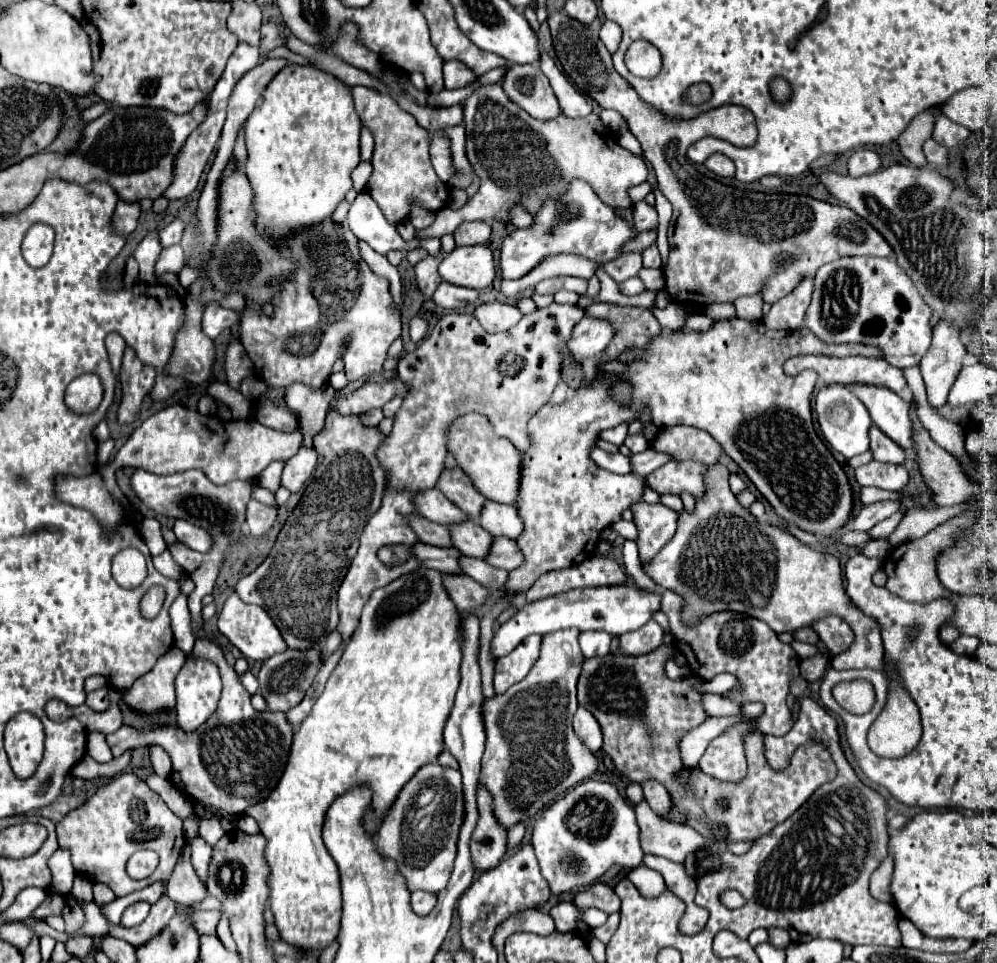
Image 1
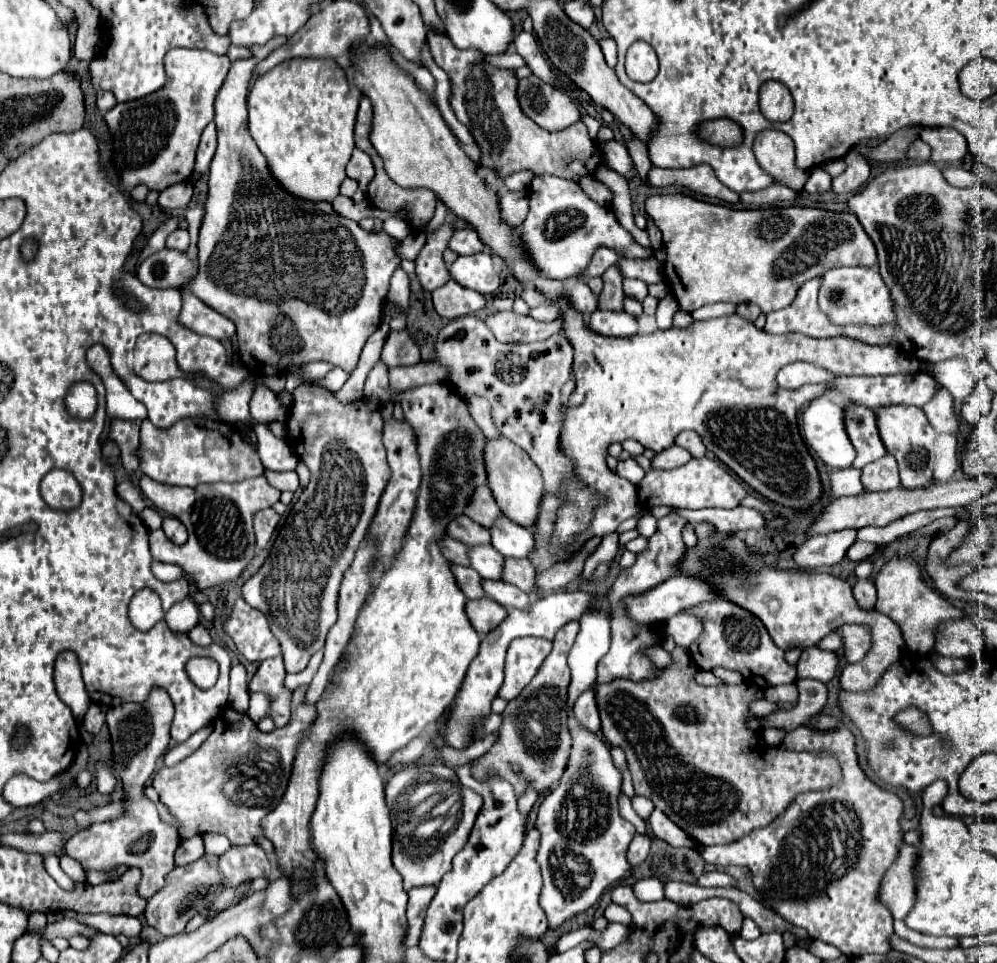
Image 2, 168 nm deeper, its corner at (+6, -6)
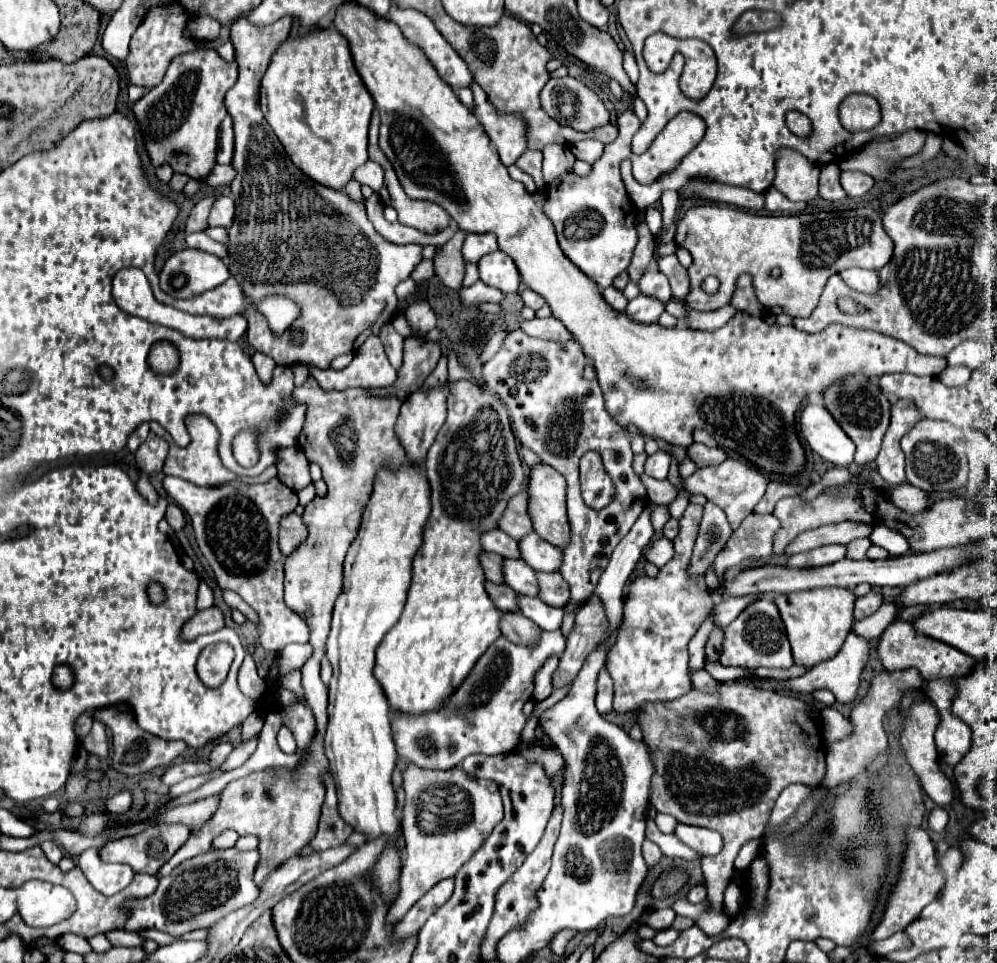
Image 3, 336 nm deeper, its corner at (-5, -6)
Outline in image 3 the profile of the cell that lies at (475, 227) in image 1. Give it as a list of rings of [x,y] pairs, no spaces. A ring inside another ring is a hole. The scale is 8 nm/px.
[[[468,233],[466,241],[464,241],[464,247],[462,247],[462,253],[464,253],[466,261],[478,263],[484,255],[494,253],[496,249],[498,249],[496,235],[492,235],[492,233],[480,233],[480,235]]]

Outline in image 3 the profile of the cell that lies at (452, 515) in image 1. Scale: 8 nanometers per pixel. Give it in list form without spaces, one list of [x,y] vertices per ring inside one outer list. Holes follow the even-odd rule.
[[[494,529],[494,531],[484,533],[482,535],[482,547],[484,547],[484,551],[498,553],[500,557],[506,557],[506,559],[520,559],[518,541],[512,539],[510,535],[506,535],[500,529]]]

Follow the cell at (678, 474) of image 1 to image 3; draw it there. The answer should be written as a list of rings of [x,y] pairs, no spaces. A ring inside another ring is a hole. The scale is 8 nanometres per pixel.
[[[726,459],[720,465],[698,469],[692,477],[688,477],[684,481],[684,487],[686,487],[688,493],[706,495],[708,501],[718,505],[726,513],[728,523],[734,531],[742,523],[742,519],[748,517],[754,511],[754,505],[764,497],[768,483],[770,483],[770,473],[762,471],[760,467],[750,465],[746,461],[738,461],[738,459]]]

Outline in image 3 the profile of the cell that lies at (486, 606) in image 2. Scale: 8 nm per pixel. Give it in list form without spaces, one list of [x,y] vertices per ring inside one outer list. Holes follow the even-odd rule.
[[[506,613],[500,621],[502,635],[512,641],[512,643],[522,643],[522,645],[532,645],[536,639],[540,639],[540,627],[532,623],[530,619],[524,619],[520,613]]]

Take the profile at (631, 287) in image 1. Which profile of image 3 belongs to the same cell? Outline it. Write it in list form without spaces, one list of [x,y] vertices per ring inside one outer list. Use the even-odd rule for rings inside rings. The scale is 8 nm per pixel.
[[[650,265],[650,269],[642,275],[642,279],[638,281],[638,287],[640,287],[640,293],[642,295],[650,295],[650,297],[656,297],[660,301],[670,301],[672,293],[670,293],[670,283],[668,283],[668,277],[664,273],[660,273],[656,269],[656,265]]]

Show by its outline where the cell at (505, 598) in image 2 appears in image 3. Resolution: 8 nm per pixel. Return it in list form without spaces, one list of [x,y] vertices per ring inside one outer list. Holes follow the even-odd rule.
[[[518,597],[520,603],[520,611],[522,615],[526,615],[528,619],[532,619],[540,629],[544,631],[556,631],[562,625],[562,609],[550,607],[544,601],[536,599],[536,597]]]

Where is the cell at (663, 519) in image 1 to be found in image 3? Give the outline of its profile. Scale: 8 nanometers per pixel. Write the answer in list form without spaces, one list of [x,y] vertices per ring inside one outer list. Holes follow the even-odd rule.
[[[688,503],[684,517],[680,519],[680,533],[674,539],[674,559],[668,561],[658,577],[638,577],[630,583],[630,591],[624,603],[624,625],[620,629],[618,641],[614,647],[608,651],[608,661],[606,667],[614,679],[614,711],[616,713],[638,713],[644,703],[656,703],[656,701],[672,701],[692,689],[690,679],[688,679],[688,641],[694,637],[702,621],[708,617],[712,611],[714,603],[712,597],[706,593],[704,581],[694,581],[688,577],[686,567],[692,557],[694,541],[698,535],[702,519],[702,505]]]

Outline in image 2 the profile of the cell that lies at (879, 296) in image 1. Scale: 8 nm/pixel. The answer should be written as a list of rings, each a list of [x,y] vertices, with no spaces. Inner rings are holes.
[[[835,267],[821,277],[819,287],[819,309],[829,315],[833,325],[859,325],[859,327],[881,327],[897,323],[893,311],[893,299],[889,287],[881,279],[875,267]]]

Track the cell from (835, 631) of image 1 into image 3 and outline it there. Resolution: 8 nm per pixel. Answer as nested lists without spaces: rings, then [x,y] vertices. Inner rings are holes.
[[[896,621],[886,627],[886,631],[882,633],[880,643],[878,643],[878,655],[882,659],[882,665],[888,671],[916,669],[916,671],[920,671],[922,679],[926,679],[926,681],[940,679],[940,677],[952,677],[952,675],[968,675],[976,665],[976,661],[972,657],[954,649],[952,645],[946,645],[946,643],[940,643],[938,639],[916,633],[914,625],[908,621]]]

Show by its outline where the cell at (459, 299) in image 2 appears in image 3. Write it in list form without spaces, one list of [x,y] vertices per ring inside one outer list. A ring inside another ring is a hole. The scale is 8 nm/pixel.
[[[478,281],[468,289],[460,289],[460,297],[462,297],[464,305],[478,305],[478,303],[484,303],[484,301],[500,303],[504,299],[504,293],[500,289],[494,289],[486,283]]]

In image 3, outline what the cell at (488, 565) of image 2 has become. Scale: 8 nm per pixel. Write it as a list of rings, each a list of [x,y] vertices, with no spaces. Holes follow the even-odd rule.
[[[504,559],[502,563],[504,571],[504,581],[510,585],[518,595],[528,595],[528,597],[538,597],[538,581],[536,581],[536,571],[528,567],[522,559]]]

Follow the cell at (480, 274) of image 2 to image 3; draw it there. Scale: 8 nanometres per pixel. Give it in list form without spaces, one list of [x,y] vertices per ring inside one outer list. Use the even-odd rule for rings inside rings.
[[[494,251],[490,255],[484,255],[478,261],[478,269],[480,269],[480,279],[486,285],[492,285],[504,293],[518,291],[518,287],[522,283],[518,267],[502,251]]]

